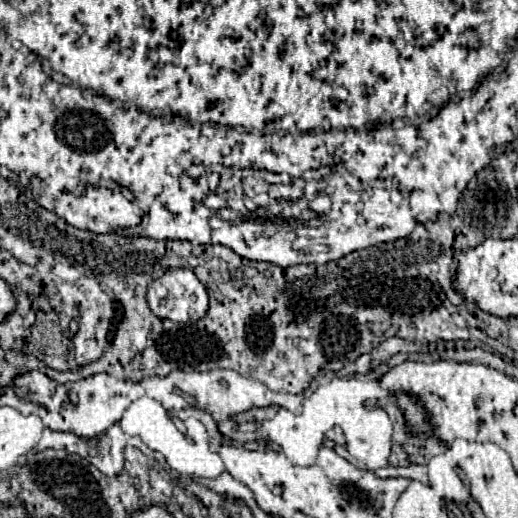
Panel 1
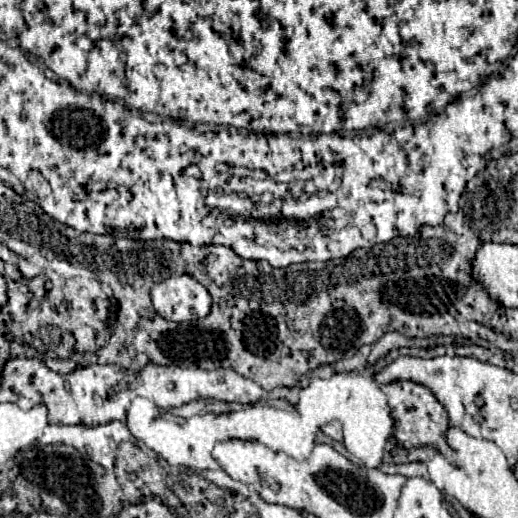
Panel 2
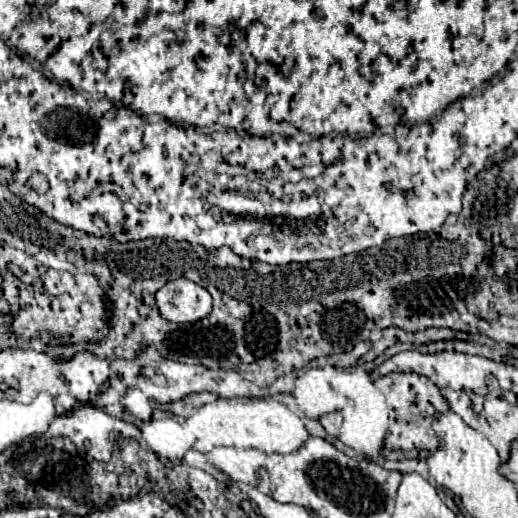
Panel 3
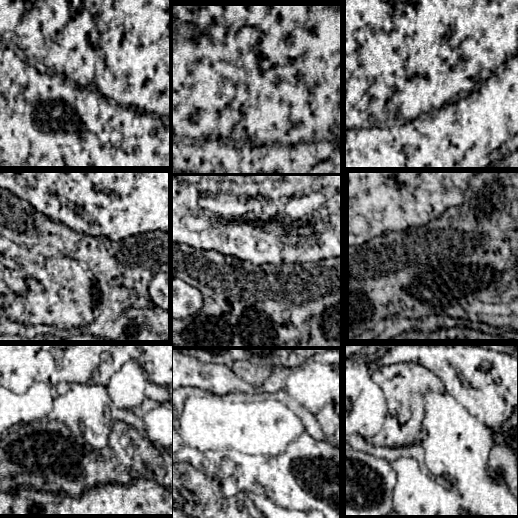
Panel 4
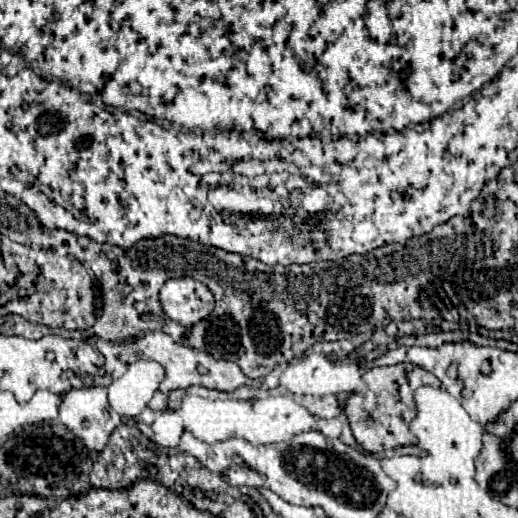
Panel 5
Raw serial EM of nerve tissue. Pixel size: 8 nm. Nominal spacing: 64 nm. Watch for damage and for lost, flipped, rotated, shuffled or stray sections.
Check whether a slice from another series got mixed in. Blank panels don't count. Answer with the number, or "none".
none

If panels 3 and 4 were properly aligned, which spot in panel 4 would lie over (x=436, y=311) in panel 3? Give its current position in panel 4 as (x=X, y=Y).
(x=438, y=303)

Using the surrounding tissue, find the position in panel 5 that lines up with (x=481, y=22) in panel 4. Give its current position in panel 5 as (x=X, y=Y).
(x=483, y=25)

